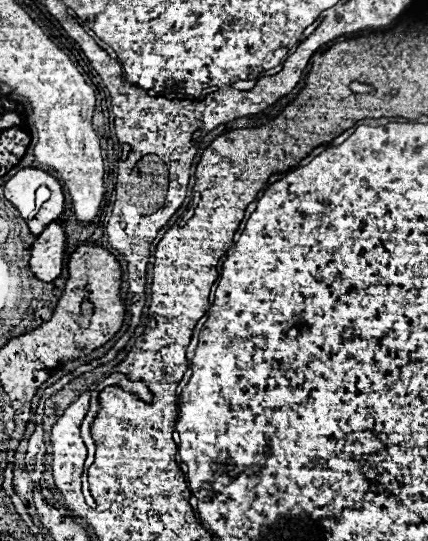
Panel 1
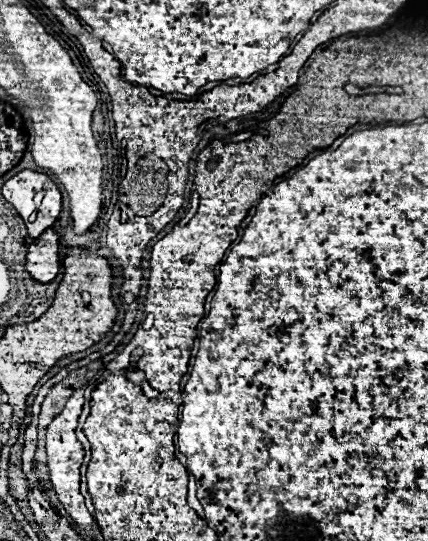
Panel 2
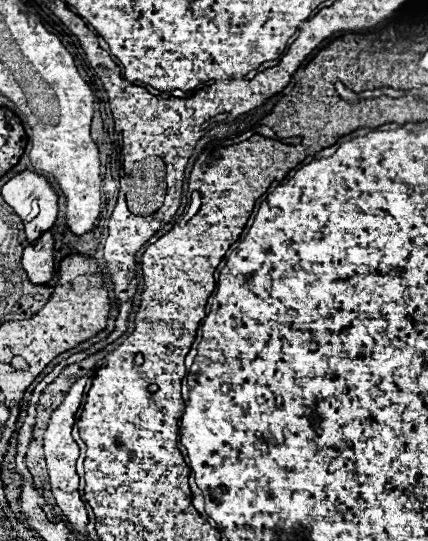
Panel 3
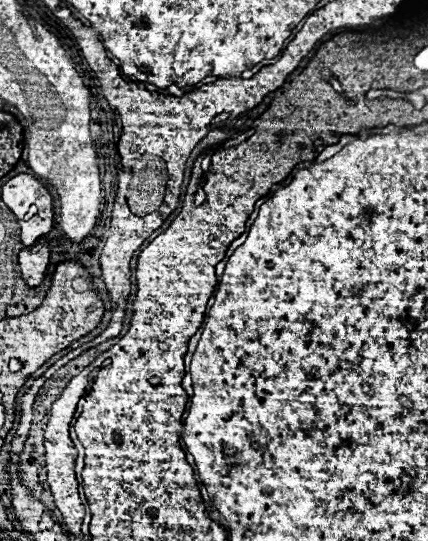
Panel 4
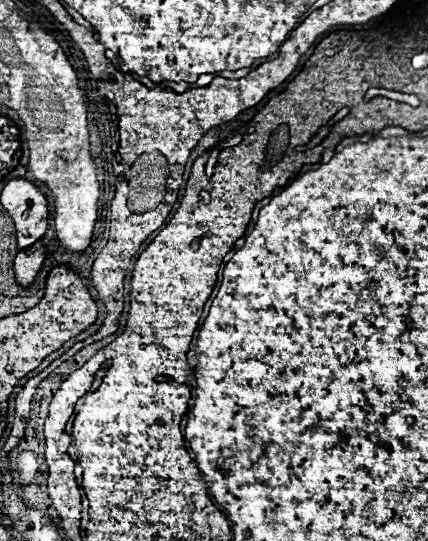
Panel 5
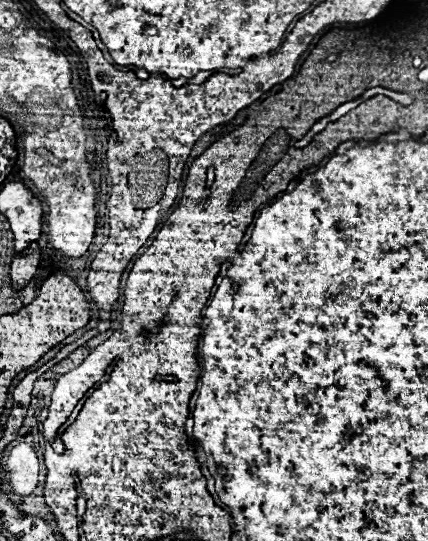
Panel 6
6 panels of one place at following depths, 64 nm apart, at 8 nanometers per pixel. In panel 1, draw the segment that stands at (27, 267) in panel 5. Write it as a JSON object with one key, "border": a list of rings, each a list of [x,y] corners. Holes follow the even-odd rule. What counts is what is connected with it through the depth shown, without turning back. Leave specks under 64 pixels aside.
{"border":[[[52,222],[32,244],[30,270],[42,282],[52,282],[60,276],[64,264],[64,232]]]}

